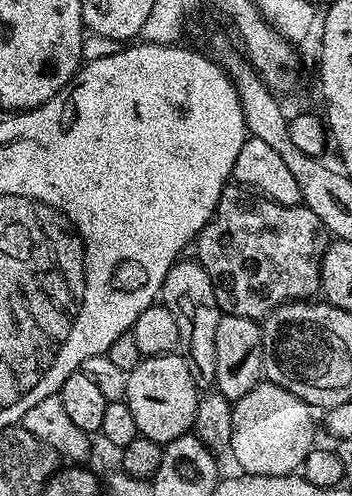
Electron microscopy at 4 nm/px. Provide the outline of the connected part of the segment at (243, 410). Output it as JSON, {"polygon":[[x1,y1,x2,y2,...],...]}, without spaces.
{"polygon":[[262,380,243,399,232,402,229,449,242,474,250,477,287,477,296,474,314,449,314,410,291,391]]}

